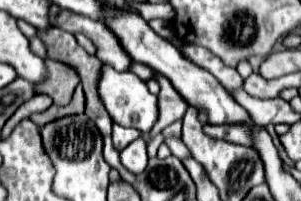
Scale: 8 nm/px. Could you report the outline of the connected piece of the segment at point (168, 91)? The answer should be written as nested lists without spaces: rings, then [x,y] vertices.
[[[157,72],[157,74],[153,74],[153,78],[159,82],[159,94],[157,94],[157,98],[159,98],[159,102],[157,102],[159,118],[153,124],[153,128],[149,132],[149,138],[153,138],[155,134],[159,134],[169,124],[181,120],[183,112],[187,110],[187,104],[183,104],[183,98],[179,96],[179,92],[175,92],[175,88],[171,88],[171,82],[165,76],[161,76]]]

